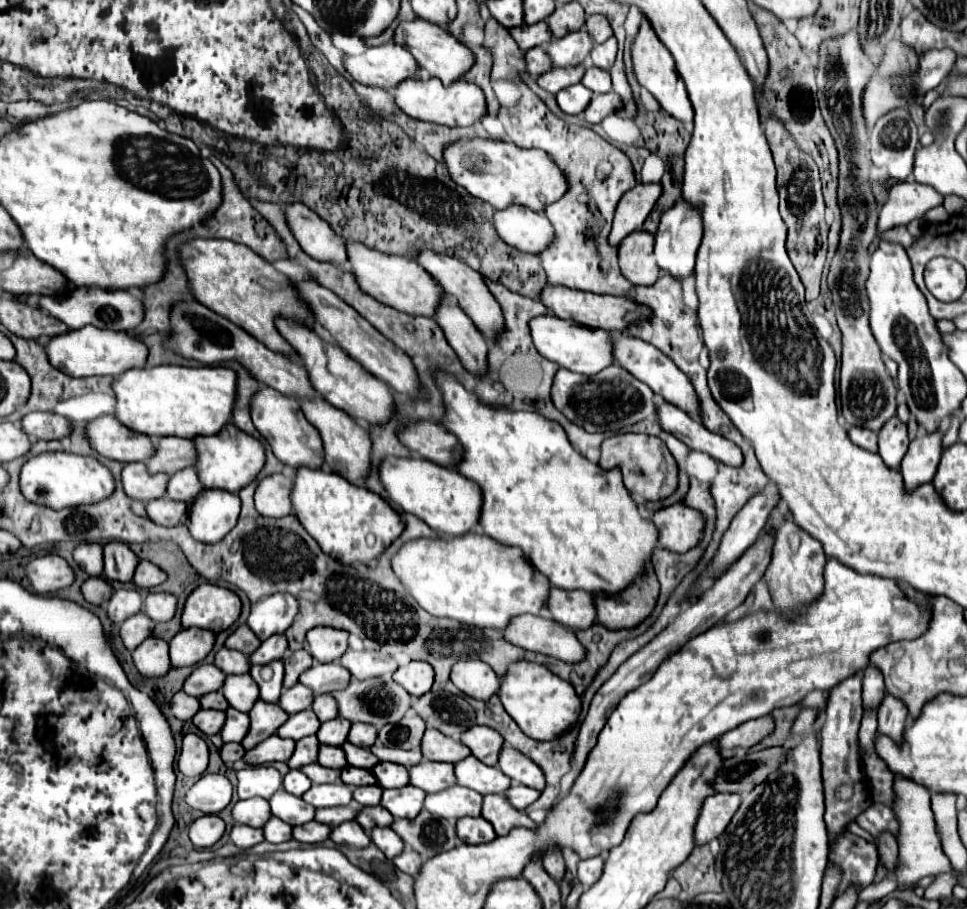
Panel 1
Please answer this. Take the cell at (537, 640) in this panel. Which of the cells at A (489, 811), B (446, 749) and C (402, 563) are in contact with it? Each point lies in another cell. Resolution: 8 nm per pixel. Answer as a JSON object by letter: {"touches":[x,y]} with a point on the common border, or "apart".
{"A":"apart","B":"apart","C":{"touches":[522,614]}}

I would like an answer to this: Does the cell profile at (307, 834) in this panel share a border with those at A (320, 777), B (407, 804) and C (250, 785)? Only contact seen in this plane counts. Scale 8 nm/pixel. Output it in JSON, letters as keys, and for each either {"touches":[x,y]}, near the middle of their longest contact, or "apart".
{"A":"apart","B":"apart","C":"apart"}

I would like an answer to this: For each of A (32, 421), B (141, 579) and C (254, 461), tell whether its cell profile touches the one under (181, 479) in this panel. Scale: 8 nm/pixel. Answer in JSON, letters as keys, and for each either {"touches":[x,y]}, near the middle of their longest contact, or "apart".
{"A":"apart","B":"apart","C":{"touches":[198,477]}}

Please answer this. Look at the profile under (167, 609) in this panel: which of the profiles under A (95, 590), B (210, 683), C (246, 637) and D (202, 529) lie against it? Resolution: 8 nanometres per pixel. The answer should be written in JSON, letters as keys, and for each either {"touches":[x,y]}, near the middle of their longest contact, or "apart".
{"A":"apart","B":"apart","C":"apart","D":"apart"}

